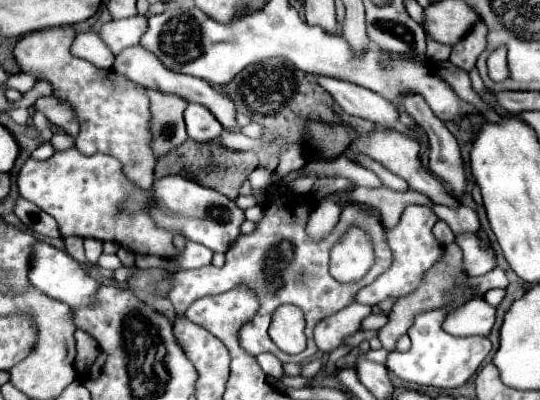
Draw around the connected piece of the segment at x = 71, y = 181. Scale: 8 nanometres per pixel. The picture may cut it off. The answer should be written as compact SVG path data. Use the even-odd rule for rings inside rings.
M70 148L56 152L50 160L44 162L26 160L16 176L16 184L22 198L36 204L58 222L62 238L80 236L96 238L102 242L116 242L120 246L128 246L128 250L136 254L166 260L168 268L164 270L156 292L164 298L168 296L172 288L172 276L180 272L176 260L182 256L182 252L174 248L172 232L158 226L152 218L152 192L132 184L126 178L120 160L106 154L84 156L76 148Z

